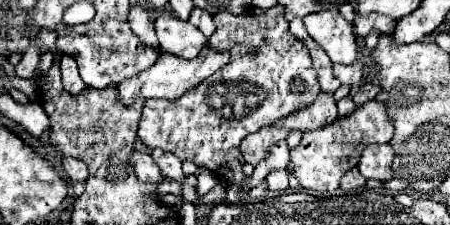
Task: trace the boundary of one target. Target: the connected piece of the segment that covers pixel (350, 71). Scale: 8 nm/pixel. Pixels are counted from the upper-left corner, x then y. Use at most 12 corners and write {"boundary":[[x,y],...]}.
{"boundary":[[334,65],[334,77],[342,85],[360,83],[364,65]]}

